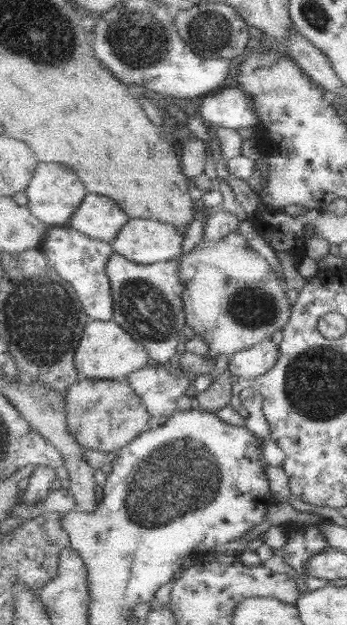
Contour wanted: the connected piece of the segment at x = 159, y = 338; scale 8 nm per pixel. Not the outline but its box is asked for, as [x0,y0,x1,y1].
[106,209,219,366]

